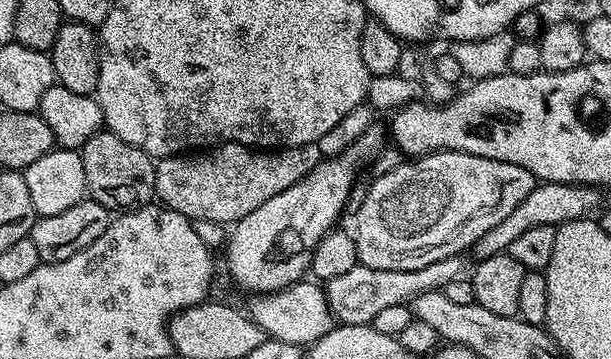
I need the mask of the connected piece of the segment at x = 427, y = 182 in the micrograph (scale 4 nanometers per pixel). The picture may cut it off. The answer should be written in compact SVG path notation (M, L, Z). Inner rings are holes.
M428 152L425 156L408 159L406 162L400 162L393 170L385 174L375 176L372 184L368 186L367 193L363 196L363 201L359 204L359 213L355 216L355 228L353 235L355 237L355 249L359 255L359 263L369 266L373 270L421 270L421 266L429 266L429 262L441 262L441 258L449 258L466 253L485 234L485 230L493 230L497 222L501 222L512 212L521 201L525 194L529 194L536 186L536 179L533 173L525 170L525 166L517 166L513 162L497 162L493 158L481 158L473 154L464 152Z

